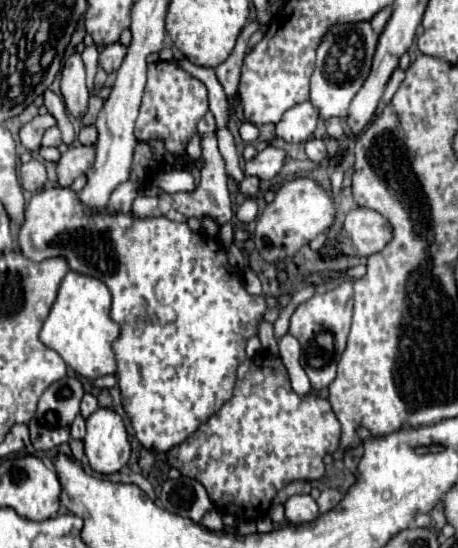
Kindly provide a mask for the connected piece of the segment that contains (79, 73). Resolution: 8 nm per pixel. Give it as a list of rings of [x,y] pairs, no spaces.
[[[75,52],[63,66],[61,72],[61,94],[67,106],[67,112],[75,118],[83,118],[87,114],[89,90],[85,86],[85,66],[81,56]]]

